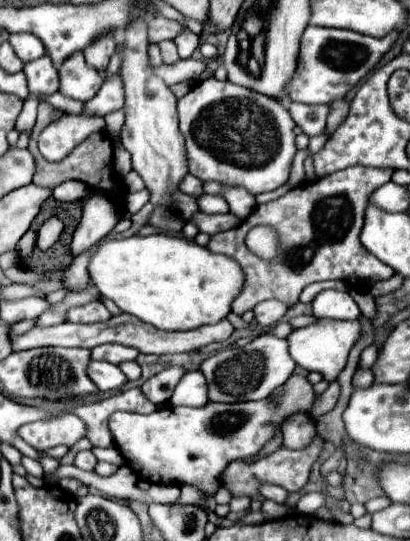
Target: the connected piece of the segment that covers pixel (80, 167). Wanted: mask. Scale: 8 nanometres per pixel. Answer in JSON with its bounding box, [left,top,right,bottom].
[29,101,125,201]

